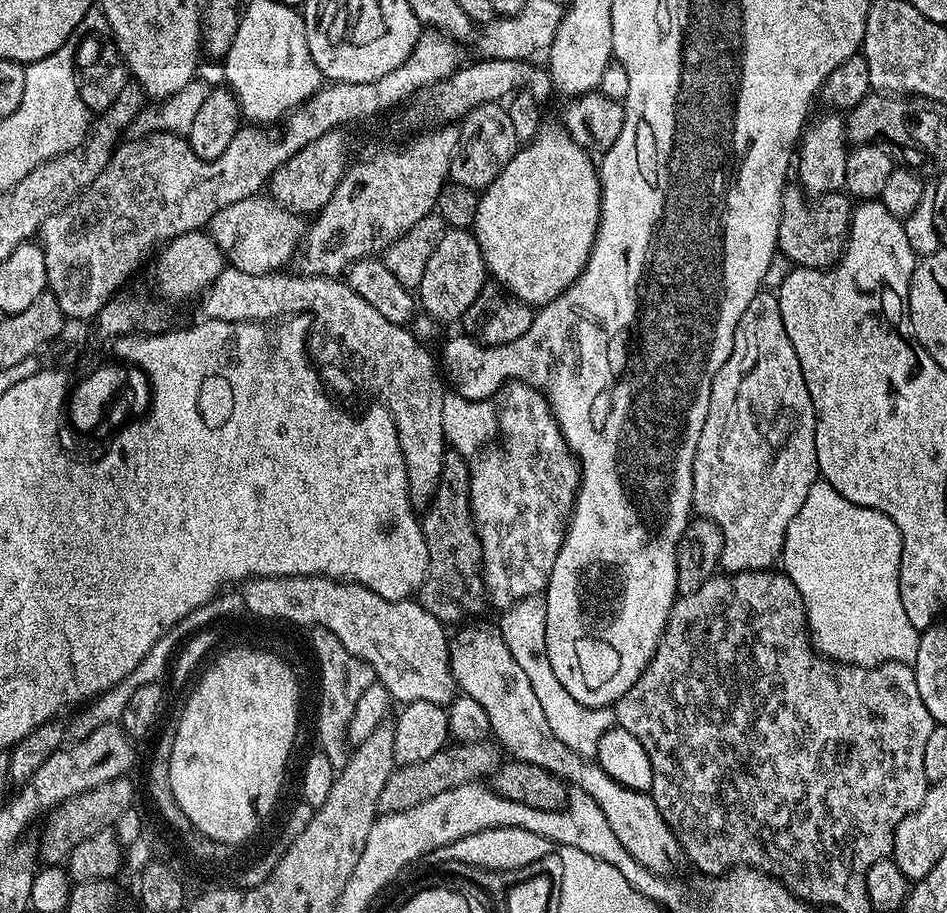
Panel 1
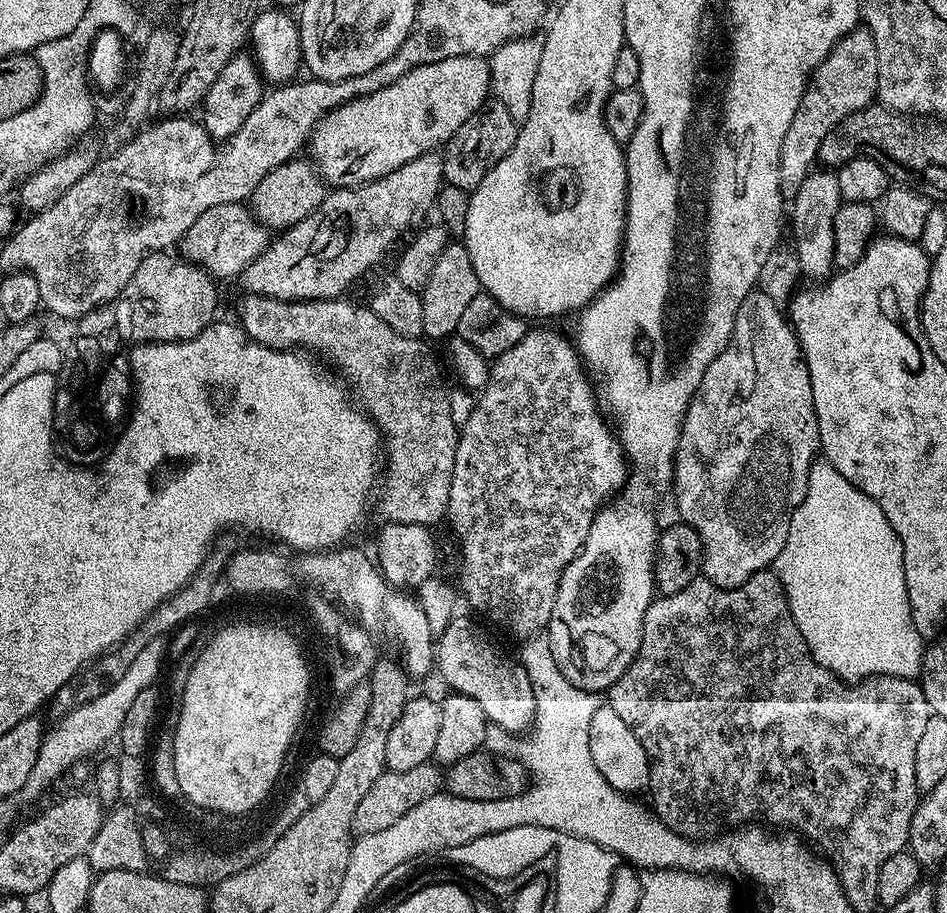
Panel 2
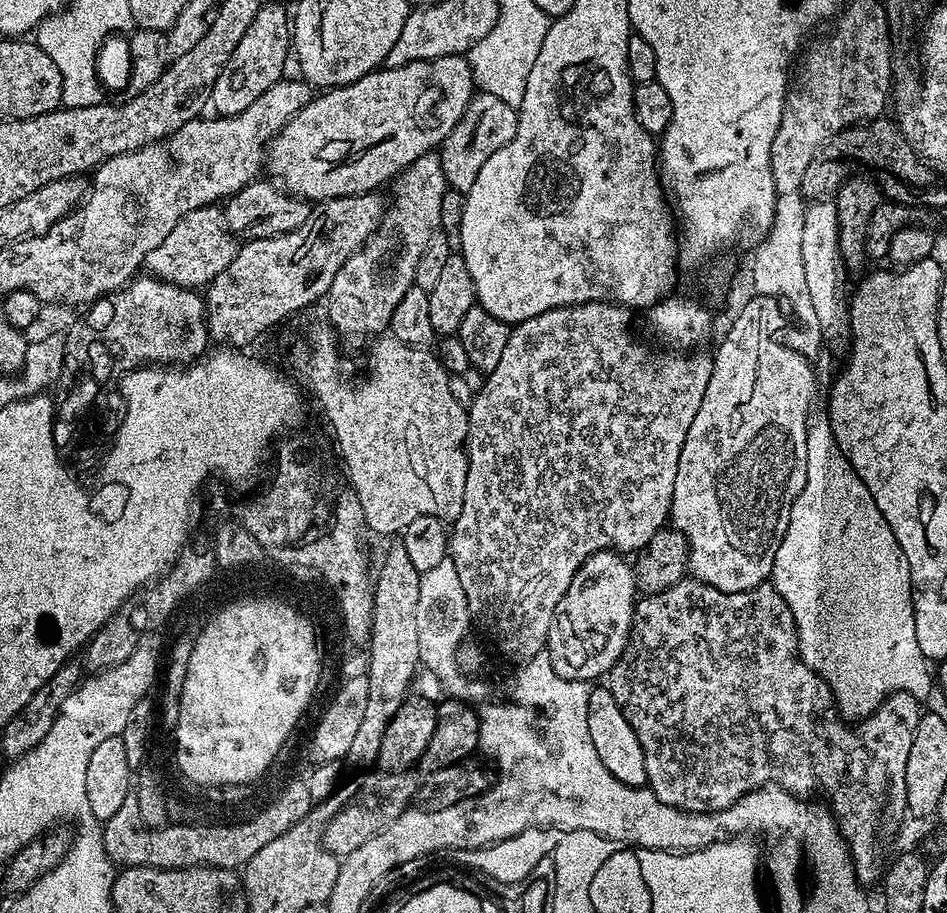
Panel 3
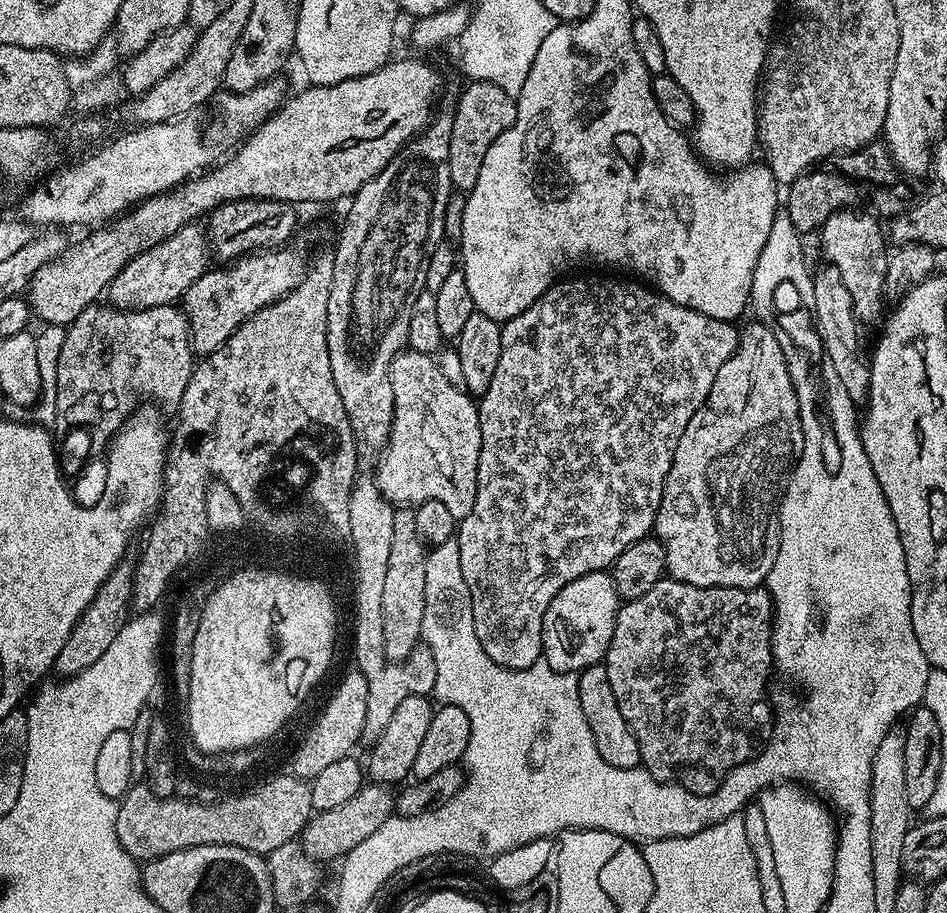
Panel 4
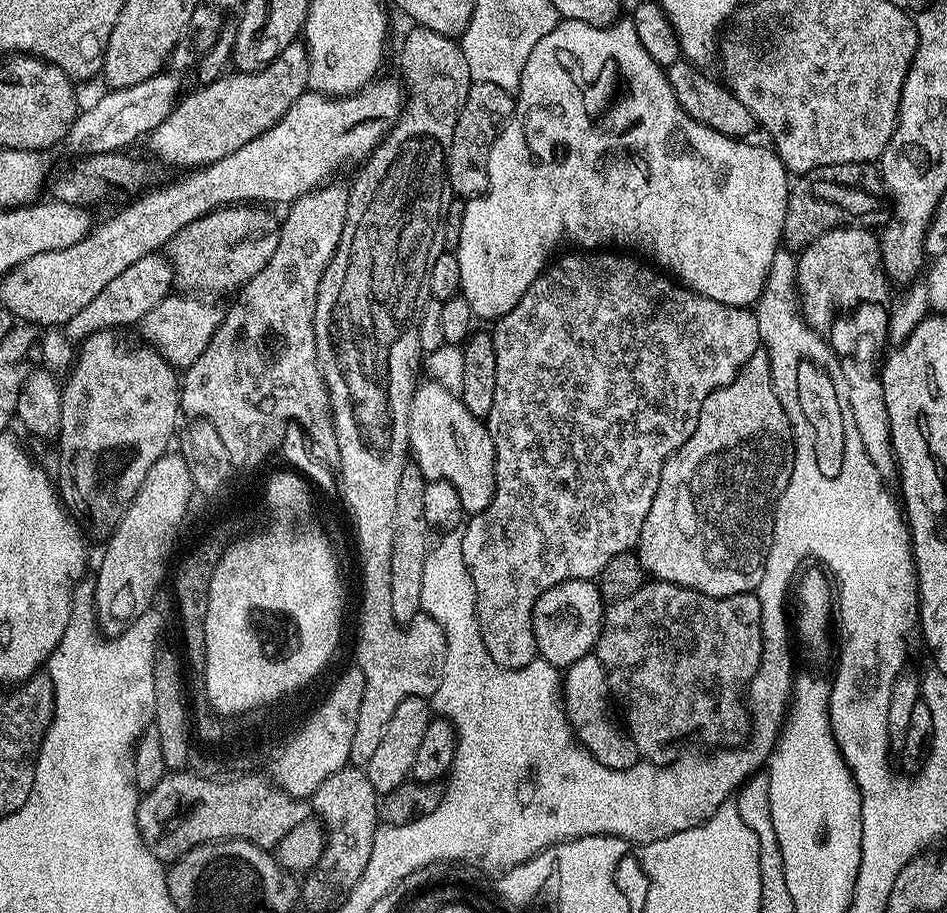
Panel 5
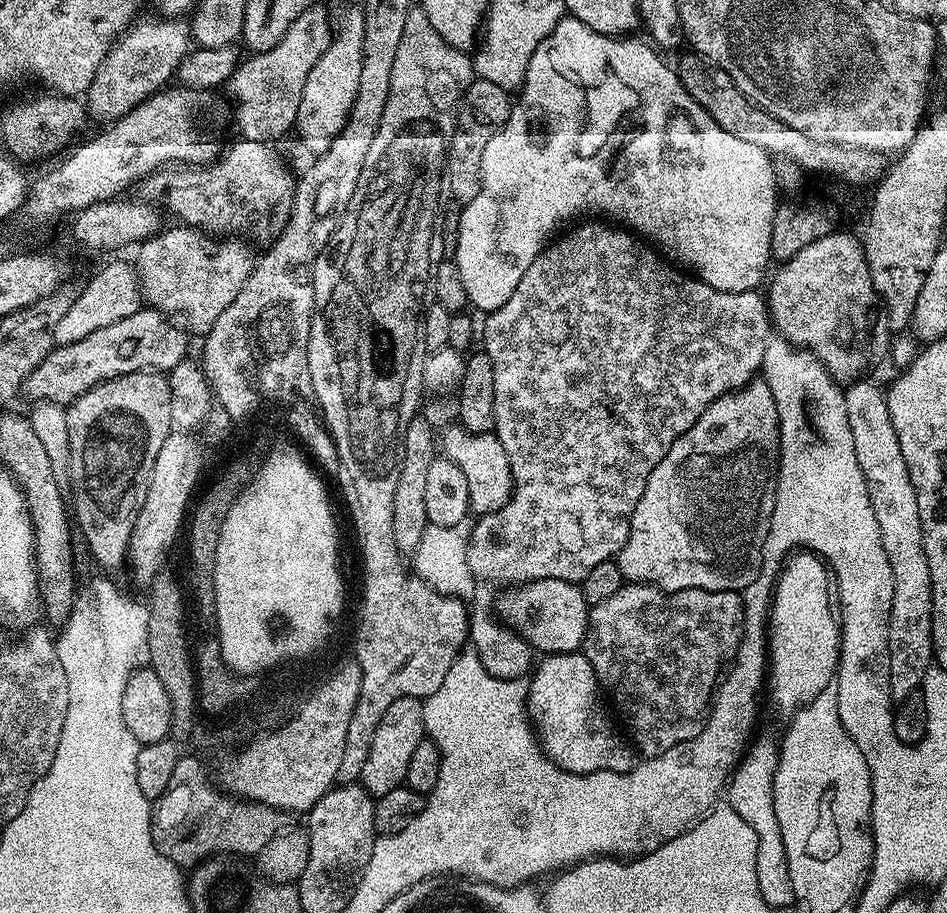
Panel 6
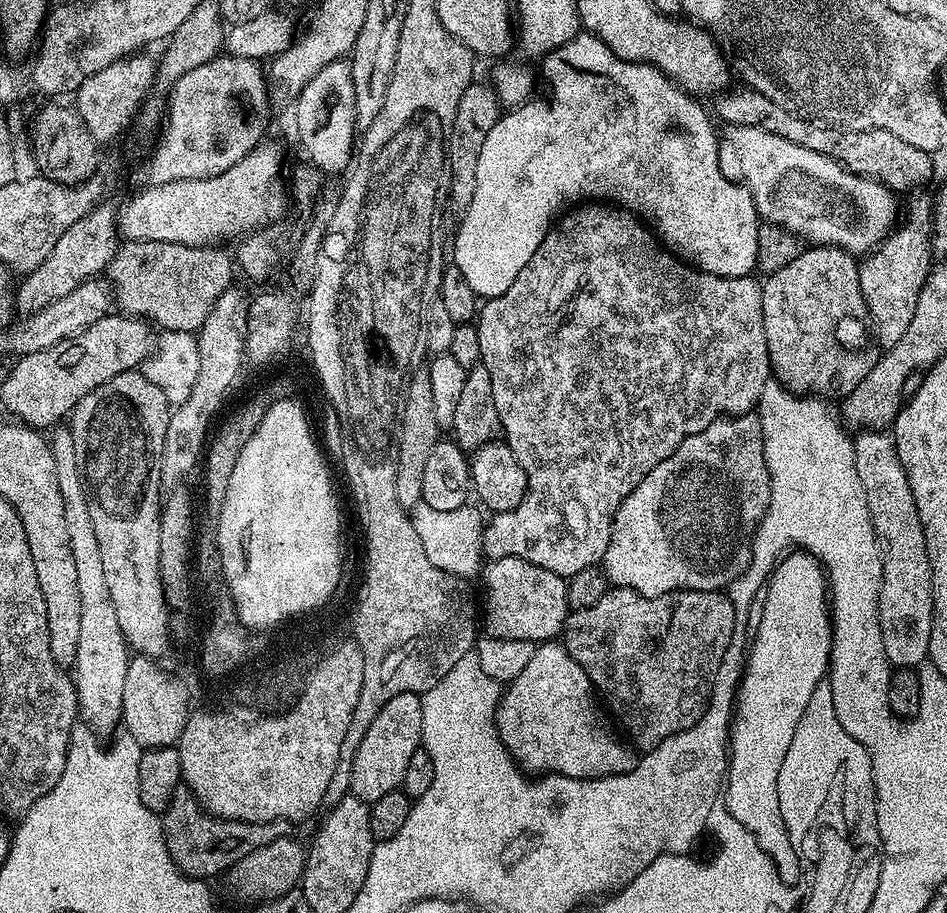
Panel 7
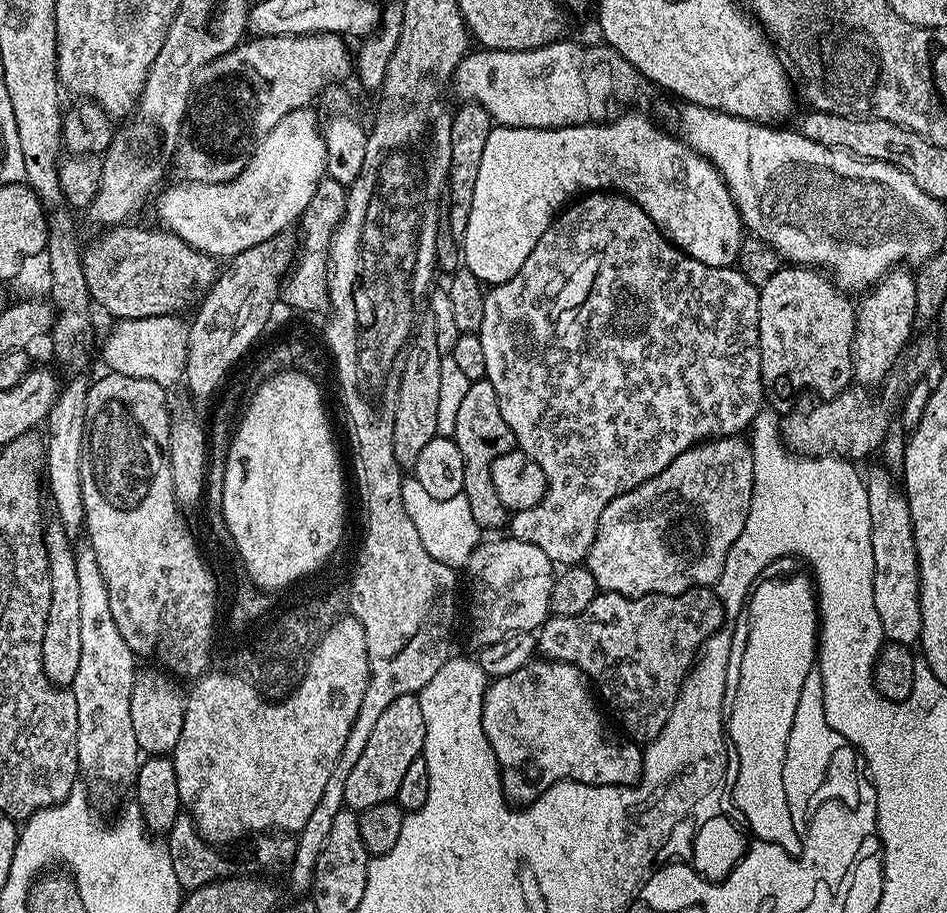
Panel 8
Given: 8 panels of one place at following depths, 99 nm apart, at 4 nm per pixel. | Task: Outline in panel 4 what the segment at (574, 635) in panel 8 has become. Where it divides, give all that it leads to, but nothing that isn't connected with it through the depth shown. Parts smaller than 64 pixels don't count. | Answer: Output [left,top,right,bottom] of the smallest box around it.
[602,578,774,790]

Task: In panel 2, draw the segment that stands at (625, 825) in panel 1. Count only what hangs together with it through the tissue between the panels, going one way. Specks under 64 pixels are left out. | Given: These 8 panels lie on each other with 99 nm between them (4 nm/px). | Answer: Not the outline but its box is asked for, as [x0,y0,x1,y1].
[435,616,536,734]

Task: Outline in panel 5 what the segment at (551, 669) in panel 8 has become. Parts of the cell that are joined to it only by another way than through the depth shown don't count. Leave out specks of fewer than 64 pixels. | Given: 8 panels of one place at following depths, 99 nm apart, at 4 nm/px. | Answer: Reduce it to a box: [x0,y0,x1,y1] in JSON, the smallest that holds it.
[562,654,641,768]

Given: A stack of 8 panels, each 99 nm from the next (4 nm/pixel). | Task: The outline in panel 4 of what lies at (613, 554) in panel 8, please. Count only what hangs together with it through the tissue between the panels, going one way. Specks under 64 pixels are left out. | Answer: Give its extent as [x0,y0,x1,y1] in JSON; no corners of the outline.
[654,322,804,588]

